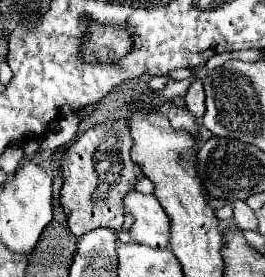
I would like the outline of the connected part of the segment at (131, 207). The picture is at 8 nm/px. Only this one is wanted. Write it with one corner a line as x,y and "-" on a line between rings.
133,190
133,194
125,196
125,212
133,216
129,234
135,242
151,248
169,248
171,222
153,194

